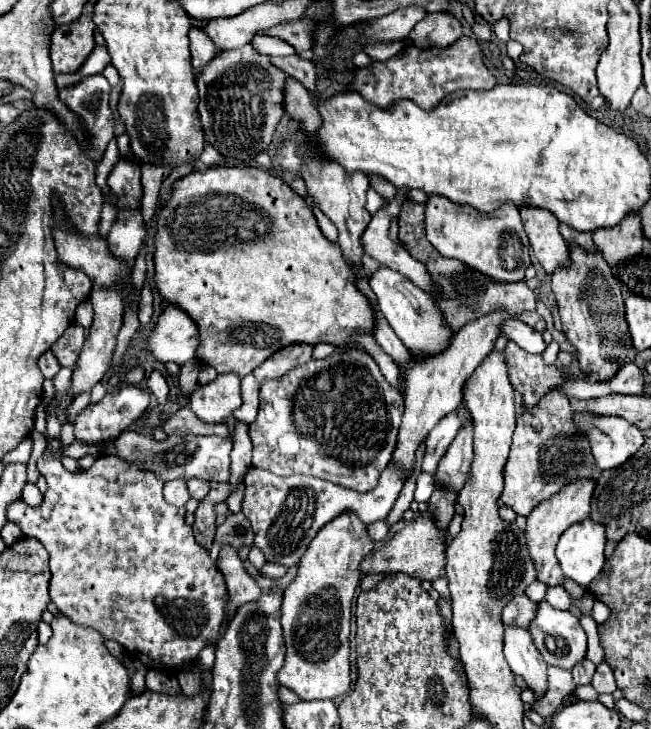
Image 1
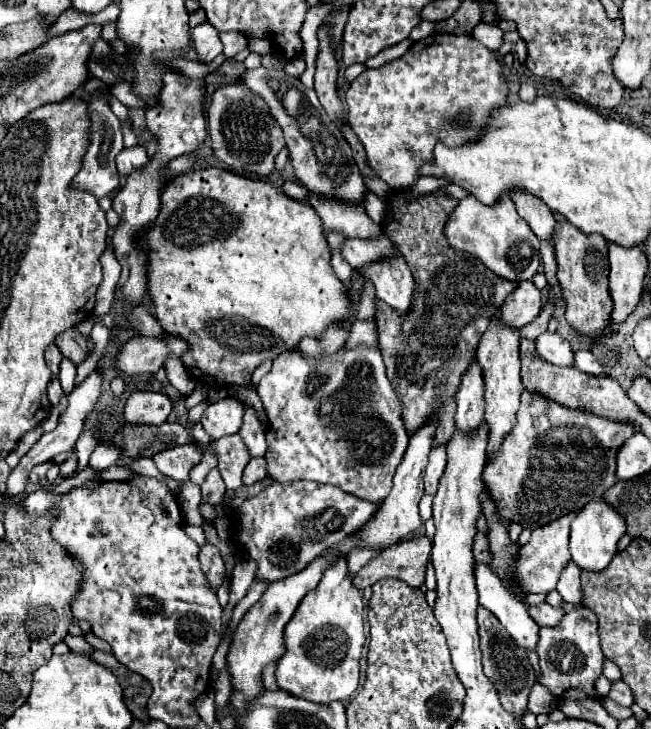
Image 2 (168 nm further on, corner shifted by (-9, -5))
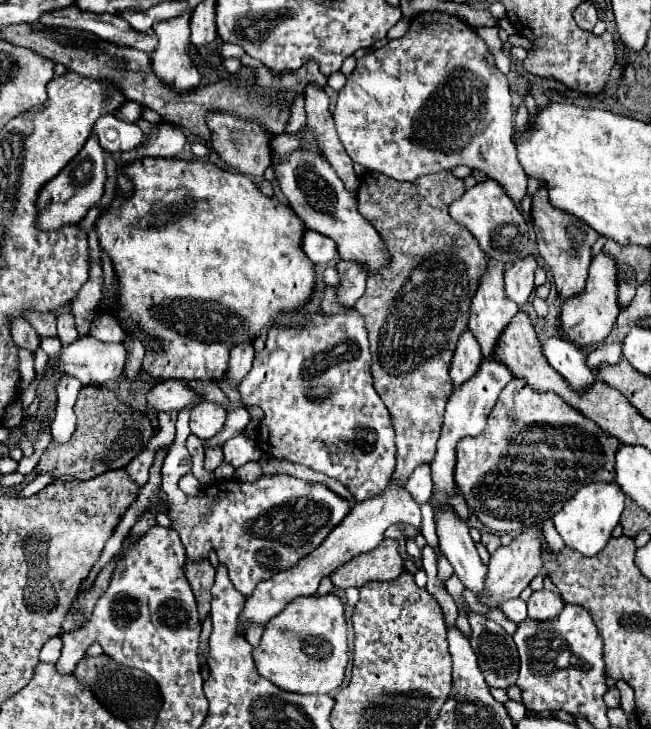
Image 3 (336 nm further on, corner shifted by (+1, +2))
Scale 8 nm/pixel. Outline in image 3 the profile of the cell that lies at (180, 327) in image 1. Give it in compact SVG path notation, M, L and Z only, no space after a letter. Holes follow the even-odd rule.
M85 336L85 338L77 338L73 344L63 344L59 358L51 360L51 364L55 364L57 370L61 372L79 378L83 386L89 386L89 384L103 384L107 380L121 378L125 360L127 360L127 348L123 342L101 342L93 336Z

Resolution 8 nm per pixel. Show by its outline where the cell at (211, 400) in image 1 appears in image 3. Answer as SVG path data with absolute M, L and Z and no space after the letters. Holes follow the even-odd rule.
M203 400L191 410L191 432L201 440L213 438L225 426L225 416L227 412L221 404Z

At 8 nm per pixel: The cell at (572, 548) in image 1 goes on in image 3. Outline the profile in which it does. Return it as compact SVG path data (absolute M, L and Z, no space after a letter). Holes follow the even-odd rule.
M615 482L589 484L581 488L581 492L577 492L577 496L573 496L573 500L569 500L569 504L565 504L565 508L557 512L557 516L553 516L553 524L561 534L565 546L577 550L583 556L597 556L611 538L613 528L619 524L619 516L623 512L623 500L625 500L623 490Z

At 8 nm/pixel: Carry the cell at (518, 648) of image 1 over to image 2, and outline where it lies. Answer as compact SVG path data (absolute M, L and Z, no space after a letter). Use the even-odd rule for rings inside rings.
M475 563L475 585L479 591L479 605L489 609L521 647L535 649L539 625L531 619L527 605L503 587L491 565Z

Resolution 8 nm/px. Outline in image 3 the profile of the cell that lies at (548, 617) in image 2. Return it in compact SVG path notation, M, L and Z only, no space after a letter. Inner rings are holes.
M541 590L541 592L531 594L531 598L527 600L527 606L529 606L529 618L543 622L543 620L559 616L565 602L561 600L561 596L553 594L549 590Z

